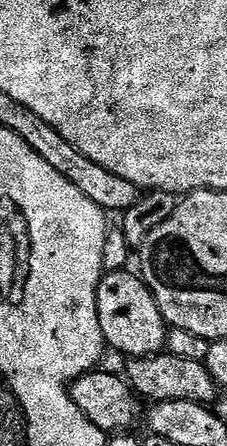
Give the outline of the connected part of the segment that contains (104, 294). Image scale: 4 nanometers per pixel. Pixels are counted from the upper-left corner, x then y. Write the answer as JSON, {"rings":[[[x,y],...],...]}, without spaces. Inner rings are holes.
{"rings":[[[127,269],[108,271],[100,278],[97,289],[97,317],[101,321],[103,342],[110,350],[112,347],[113,350],[120,351],[123,357],[144,359],[146,355],[160,354],[166,348],[169,325],[163,320],[161,309],[153,297],[153,293],[147,288],[147,284],[138,274],[130,275],[129,272],[130,270]]]}

